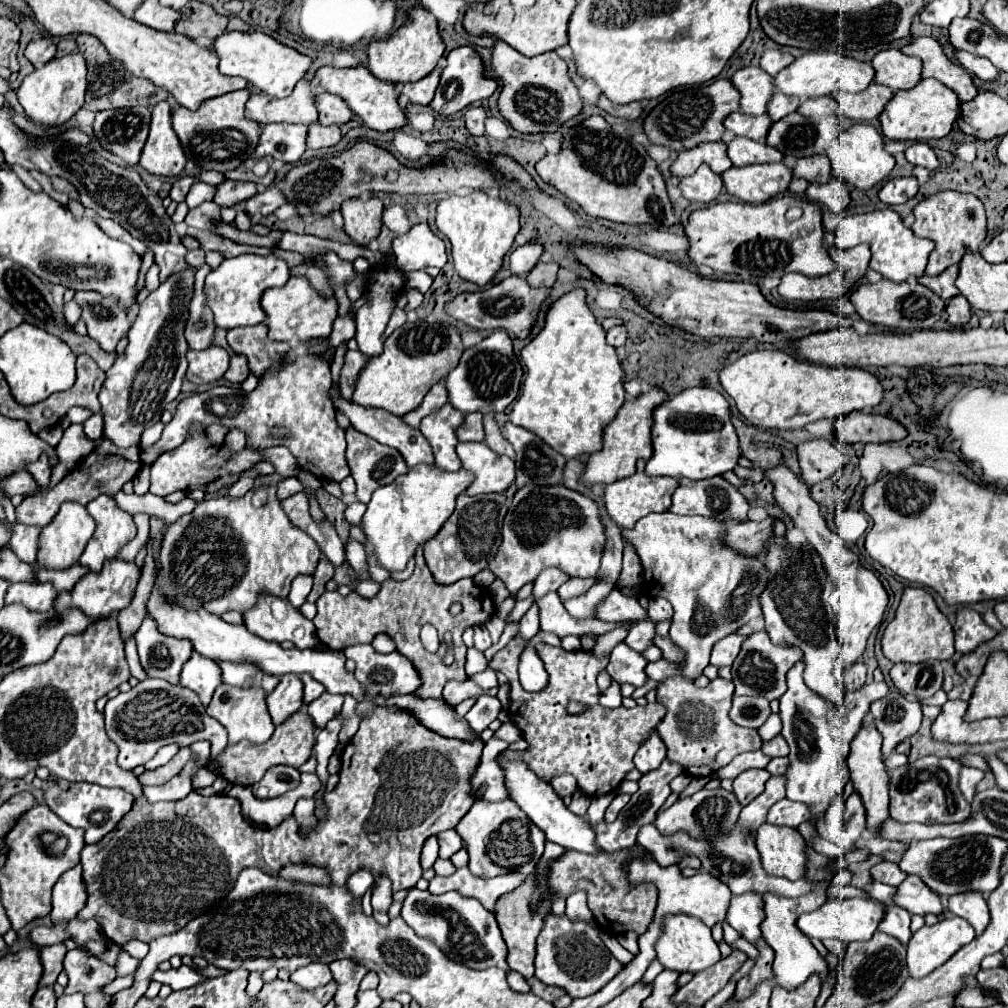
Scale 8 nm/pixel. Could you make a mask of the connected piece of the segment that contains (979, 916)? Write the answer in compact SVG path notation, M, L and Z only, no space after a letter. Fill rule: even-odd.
M975 890L969 892L969 894L953 894L953 896L949 896L947 910L951 914L961 916L963 920L967 920L975 928L975 934L981 934L989 924L987 902L985 902L983 894L979 894Z

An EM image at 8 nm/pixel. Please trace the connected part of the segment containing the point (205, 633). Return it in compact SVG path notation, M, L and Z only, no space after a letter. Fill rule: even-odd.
M153 588L151 598L147 602L147 610L149 614L155 618L159 630L163 634L175 636L175 638L189 638L193 642L193 648L211 658L211 660L225 660L225 662L247 662L247 664L255 664L259 666L265 674L275 674L275 676L283 676L283 674L311 674L315 680L319 680L327 692L331 694L351 694L355 700L363 700L363 686L353 678L353 674L345 672L345 656L339 650L299 650L299 648L291 648L285 650L275 642L267 642L263 638L257 638L255 634L251 634L245 626L233 626L227 624L223 618L209 614L205 610L185 610L179 606L171 606L163 594Z

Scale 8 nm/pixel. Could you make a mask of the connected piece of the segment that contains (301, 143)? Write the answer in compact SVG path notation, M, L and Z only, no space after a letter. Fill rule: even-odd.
M267 124L261 128L259 146L255 148L255 156L273 156L283 162L299 162L305 152L305 124Z

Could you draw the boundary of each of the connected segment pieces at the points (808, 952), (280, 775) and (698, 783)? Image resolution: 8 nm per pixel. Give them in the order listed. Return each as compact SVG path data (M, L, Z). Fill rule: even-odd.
M807 848L809 854L809 862L807 863L807 872L804 878L815 882L815 888L807 894L807 896L799 896L799 898L783 898L783 896L775 896L775 894L763 894L763 912L765 912L765 920L761 922L761 932L763 932L763 940L775 950L775 962L773 962L773 972L775 972L775 982L787 990L797 988L799 984L803 984L811 974L827 974L827 962L825 958L819 956L819 952L813 948L811 940L795 926L799 914L803 912L811 912L815 908L819 908L825 902L827 884L833 878L833 874L829 871L828 865L830 859L817 852L813 852L811 848Z
M273 766L265 772L261 784L269 786L269 794L285 794L293 788L299 786L299 770L297 768L291 768L291 766ZM269 782L269 784L265 784Z
M709 776L706 777L692 777L692 781L689 784L689 786L680 793L679 798L684 798L693 795L694 793L698 792L699 790L702 790L705 785L712 779Z

